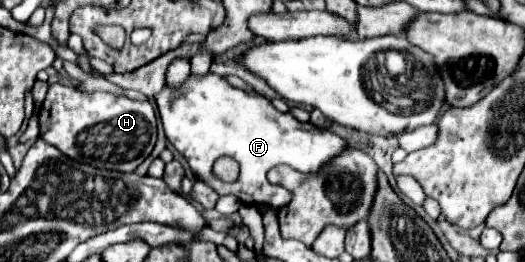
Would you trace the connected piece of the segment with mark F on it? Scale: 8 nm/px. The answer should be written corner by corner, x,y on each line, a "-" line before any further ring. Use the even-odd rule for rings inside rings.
216,73
190,77
178,91
164,87
156,95
156,103
168,141
186,157
192,173
218,195
232,193
246,205
270,205
274,209
288,205
292,193
266,179
272,167
288,165
304,175
320,173
332,157
350,147
330,129
302,123
292,113
280,113
266,97
236,89
-
220,155
230,155
238,161
240,177
234,183
224,183
212,175
212,165

